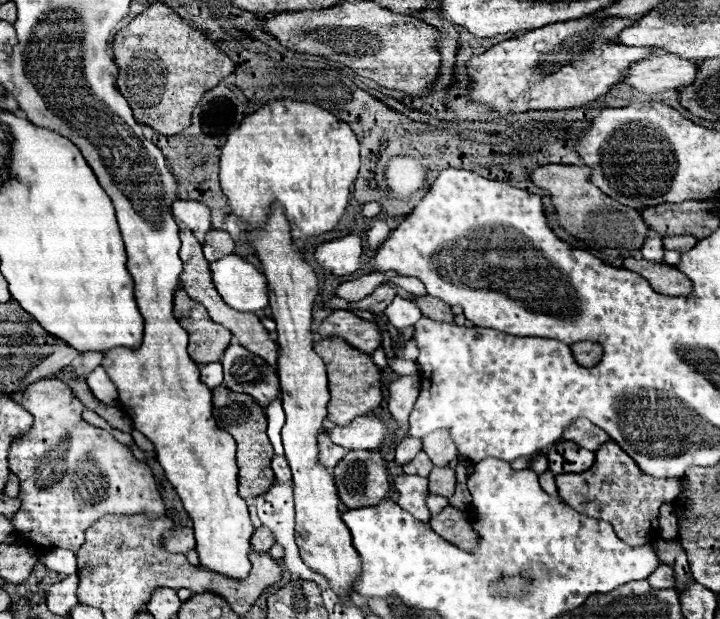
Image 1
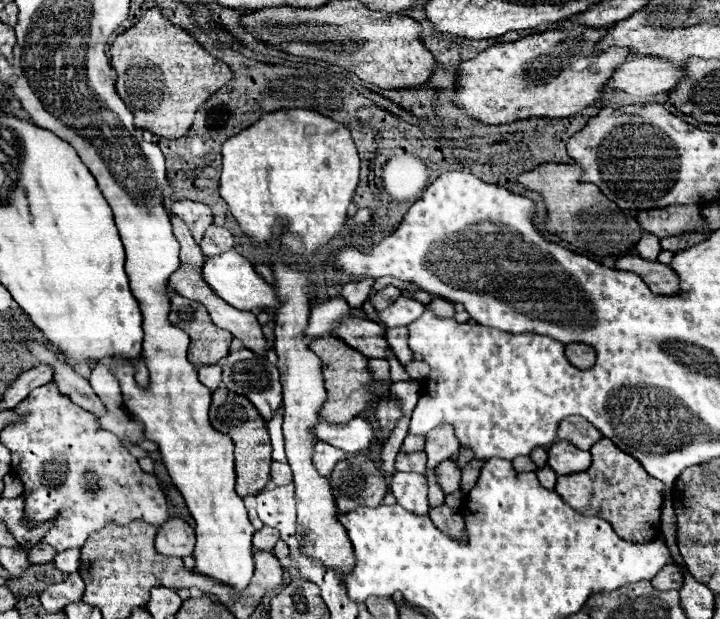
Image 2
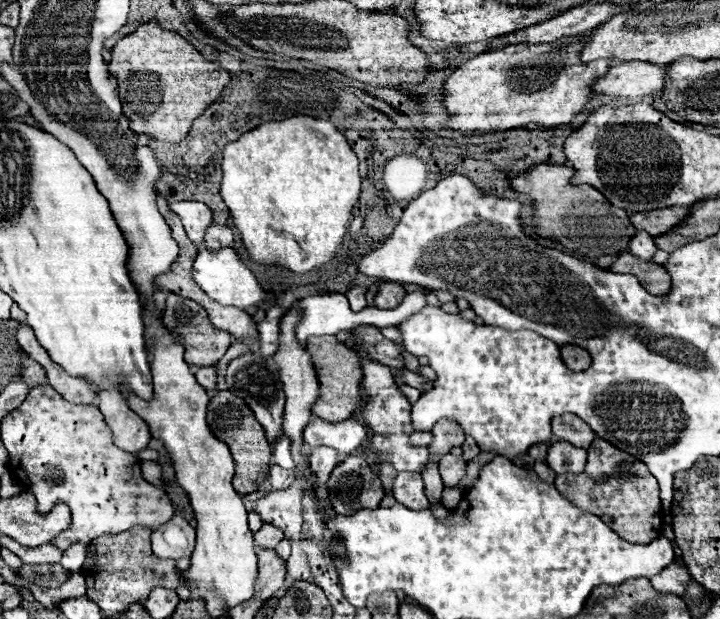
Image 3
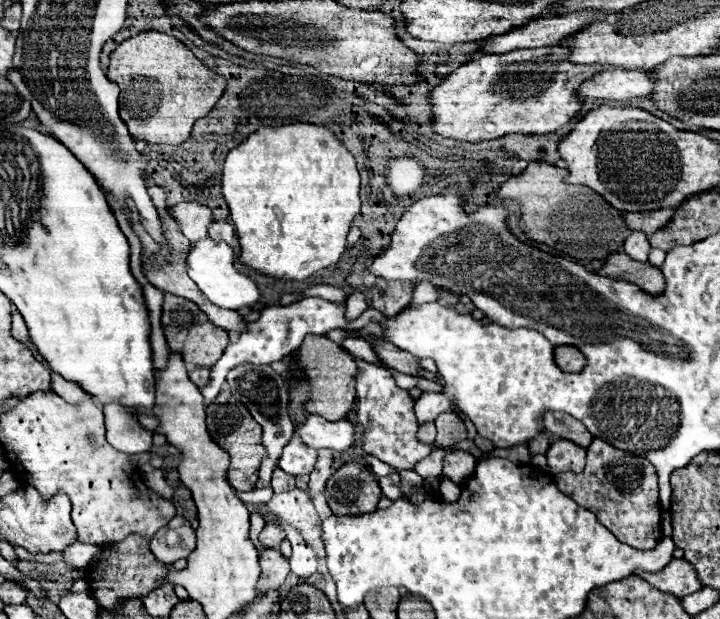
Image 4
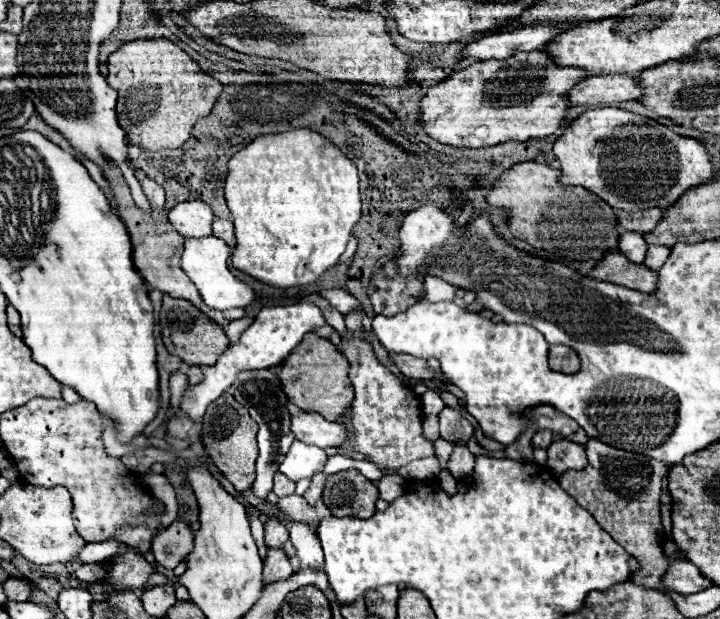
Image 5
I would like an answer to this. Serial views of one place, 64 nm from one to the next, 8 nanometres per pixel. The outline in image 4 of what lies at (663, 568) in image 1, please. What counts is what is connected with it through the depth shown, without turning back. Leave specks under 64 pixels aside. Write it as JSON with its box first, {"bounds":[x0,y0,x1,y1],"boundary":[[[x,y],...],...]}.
{"bounds":[636,560,704,598],"boundary":[[[672,560],[664,570],[656,573],[644,571],[636,572],[636,575],[642,576],[648,584],[652,584],[660,592],[674,594],[678,598],[684,598],[688,594],[698,592],[704,588],[694,572],[694,568],[686,560]]]}

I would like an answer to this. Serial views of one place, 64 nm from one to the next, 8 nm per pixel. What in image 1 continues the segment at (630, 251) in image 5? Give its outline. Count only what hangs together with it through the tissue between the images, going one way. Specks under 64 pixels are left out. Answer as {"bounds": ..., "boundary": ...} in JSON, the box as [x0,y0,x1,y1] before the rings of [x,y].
{"bounds":[642,236,664,262],"boundary":[[[648,236],[646,244],[642,246],[642,258],[648,262],[664,262],[664,248],[662,248],[662,238],[658,236]]]}

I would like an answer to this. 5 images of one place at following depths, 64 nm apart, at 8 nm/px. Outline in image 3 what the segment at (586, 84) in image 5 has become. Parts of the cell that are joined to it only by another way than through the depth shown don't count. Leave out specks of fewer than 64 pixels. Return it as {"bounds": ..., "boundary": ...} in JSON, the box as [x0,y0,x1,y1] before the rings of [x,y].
{"bounds":[592,62,668,96],"boundary":[[[622,62],[612,66],[604,80],[596,80],[592,90],[596,94],[608,96],[648,96],[662,92],[666,86],[668,64],[650,64],[650,62]]]}

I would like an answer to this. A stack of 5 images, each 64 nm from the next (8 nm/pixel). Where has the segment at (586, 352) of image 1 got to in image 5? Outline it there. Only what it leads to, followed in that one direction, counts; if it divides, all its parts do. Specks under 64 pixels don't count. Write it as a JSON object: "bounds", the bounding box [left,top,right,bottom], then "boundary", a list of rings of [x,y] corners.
{"bounds":[550,346,580,374],"boundary":[[[550,346],[550,368],[564,374],[576,374],[580,370],[580,356],[568,346]]]}

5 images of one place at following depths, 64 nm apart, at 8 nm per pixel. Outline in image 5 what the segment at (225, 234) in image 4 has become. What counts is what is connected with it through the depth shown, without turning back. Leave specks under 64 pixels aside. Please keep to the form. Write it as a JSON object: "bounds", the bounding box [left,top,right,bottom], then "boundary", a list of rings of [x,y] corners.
{"bounds":[212,218,234,244],"boundary":[[[216,218],[212,224],[212,234],[216,238],[222,238],[228,244],[234,244],[234,224],[224,218]]]}

